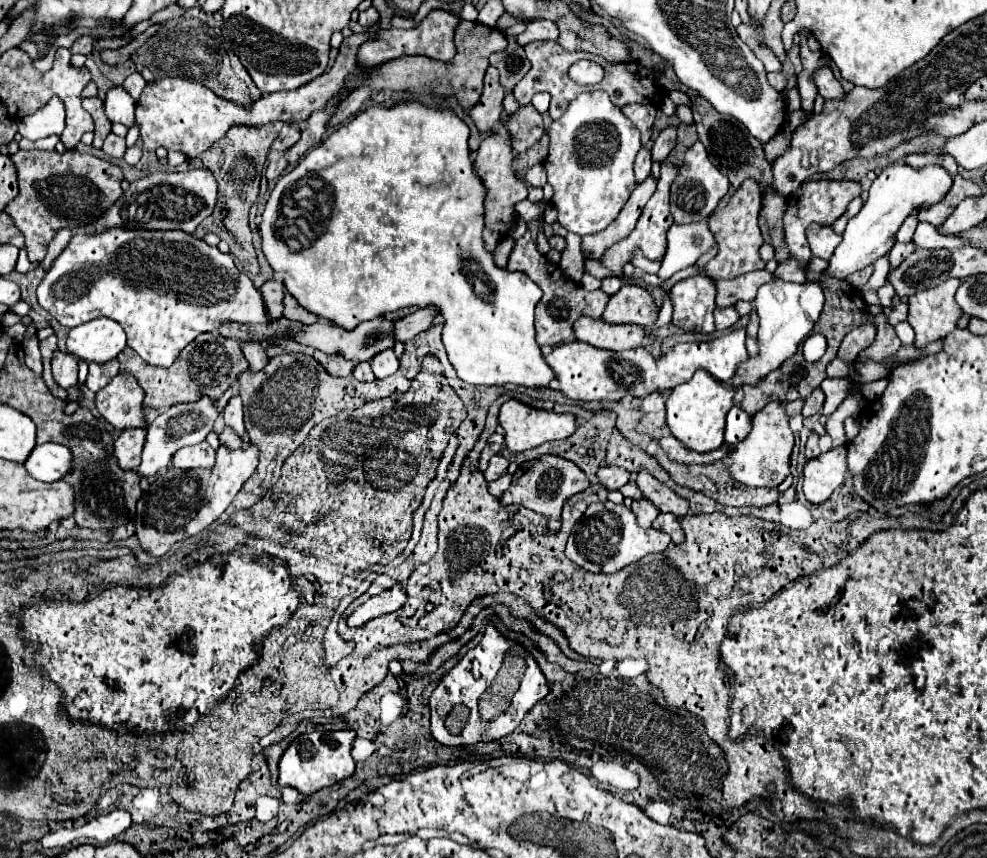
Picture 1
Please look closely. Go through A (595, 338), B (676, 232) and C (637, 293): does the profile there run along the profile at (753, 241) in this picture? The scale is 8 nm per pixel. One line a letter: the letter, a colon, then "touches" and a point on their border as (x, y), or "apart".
A: apart
B: touches (711, 232)
C: apart

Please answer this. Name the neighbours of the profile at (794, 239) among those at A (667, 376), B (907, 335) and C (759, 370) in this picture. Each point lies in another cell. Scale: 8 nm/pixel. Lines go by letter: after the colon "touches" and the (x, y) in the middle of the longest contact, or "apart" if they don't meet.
A: apart
B: apart
C: touches (789, 281)

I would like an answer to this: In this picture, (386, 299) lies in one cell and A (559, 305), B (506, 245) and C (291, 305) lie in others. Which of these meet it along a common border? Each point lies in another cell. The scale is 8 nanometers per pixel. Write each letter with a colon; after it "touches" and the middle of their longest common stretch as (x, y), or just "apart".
A: touches (537, 302)
B: touches (495, 263)
C: touches (301, 305)

